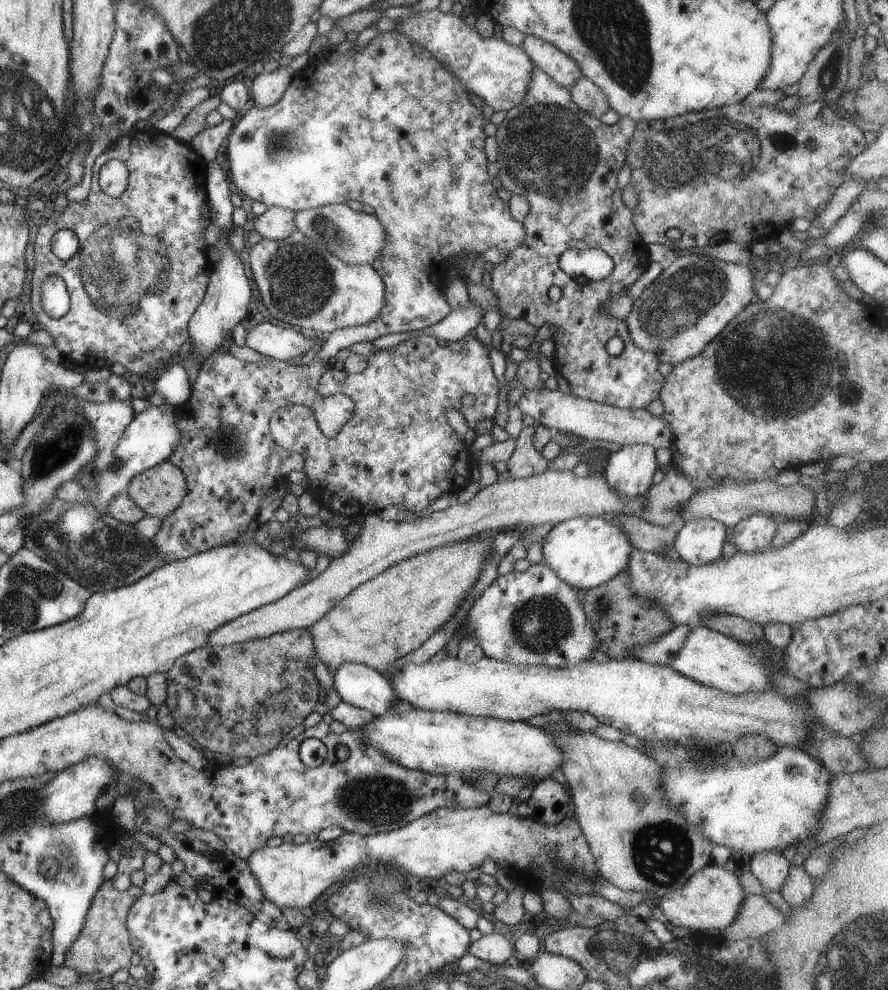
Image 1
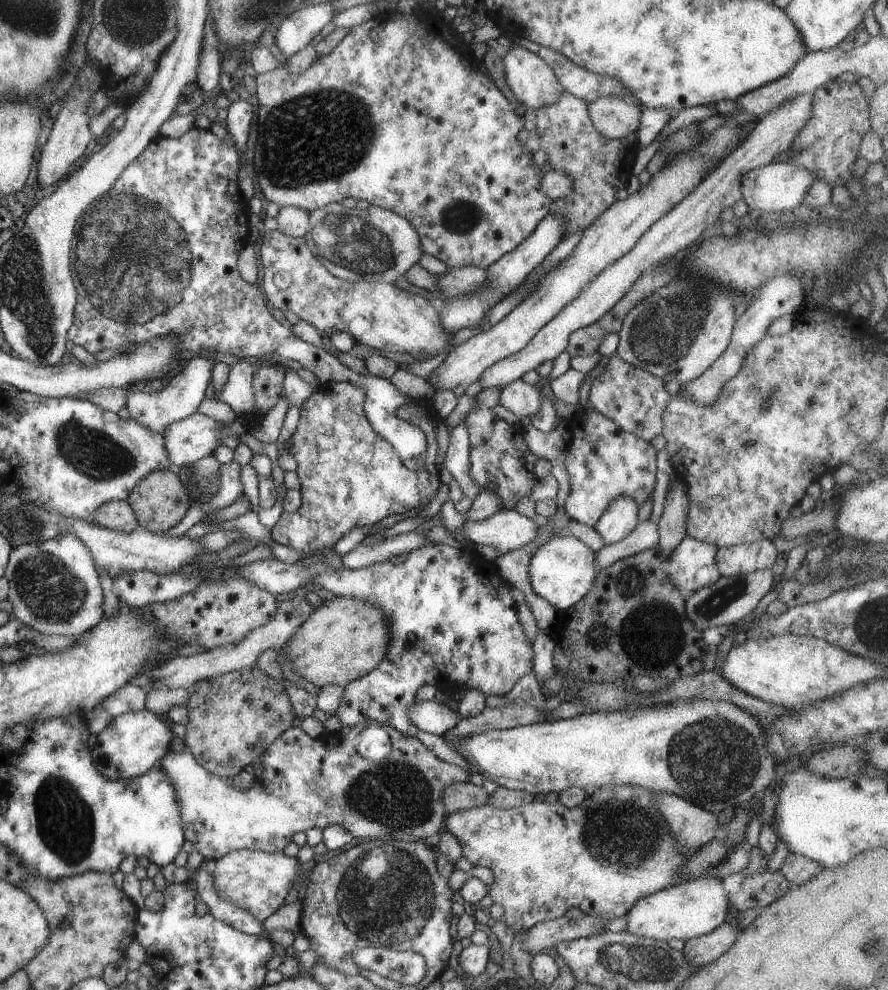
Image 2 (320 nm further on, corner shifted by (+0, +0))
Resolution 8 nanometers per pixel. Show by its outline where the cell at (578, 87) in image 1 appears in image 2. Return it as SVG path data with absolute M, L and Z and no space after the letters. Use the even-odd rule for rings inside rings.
M615 95L599 97L587 105L595 130L608 139L622 139L635 133L640 125L640 111L635 104Z

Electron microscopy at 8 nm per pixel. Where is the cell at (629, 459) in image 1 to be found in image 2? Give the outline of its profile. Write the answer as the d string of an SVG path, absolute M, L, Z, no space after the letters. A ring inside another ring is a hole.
M627 495L612 499L600 514L593 529L604 545L618 543L637 524L636 502Z

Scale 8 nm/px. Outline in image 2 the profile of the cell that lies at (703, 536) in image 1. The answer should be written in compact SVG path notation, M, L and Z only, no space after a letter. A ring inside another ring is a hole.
M683 539L665 558L663 570L681 590L695 592L713 584L719 577L715 564L716 546L697 539Z

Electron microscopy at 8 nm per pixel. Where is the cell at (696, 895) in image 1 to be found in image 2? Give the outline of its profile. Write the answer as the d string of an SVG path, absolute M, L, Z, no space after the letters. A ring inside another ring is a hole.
M709 874L641 897L624 916L627 933L666 943L673 938L686 941L711 932L730 918L728 894L720 880Z

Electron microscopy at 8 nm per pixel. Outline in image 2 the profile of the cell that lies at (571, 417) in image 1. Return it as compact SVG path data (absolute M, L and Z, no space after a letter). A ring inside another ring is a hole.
M523 379L506 384L498 396L498 404L505 406L518 419L535 414L542 400L541 391L536 390L533 385L528 385Z

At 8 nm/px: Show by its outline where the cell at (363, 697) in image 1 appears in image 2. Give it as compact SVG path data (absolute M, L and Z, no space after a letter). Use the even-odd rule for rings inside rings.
M432 700L411 703L408 715L419 730L430 732L435 736L442 736L459 722L457 714L449 704L438 704Z

